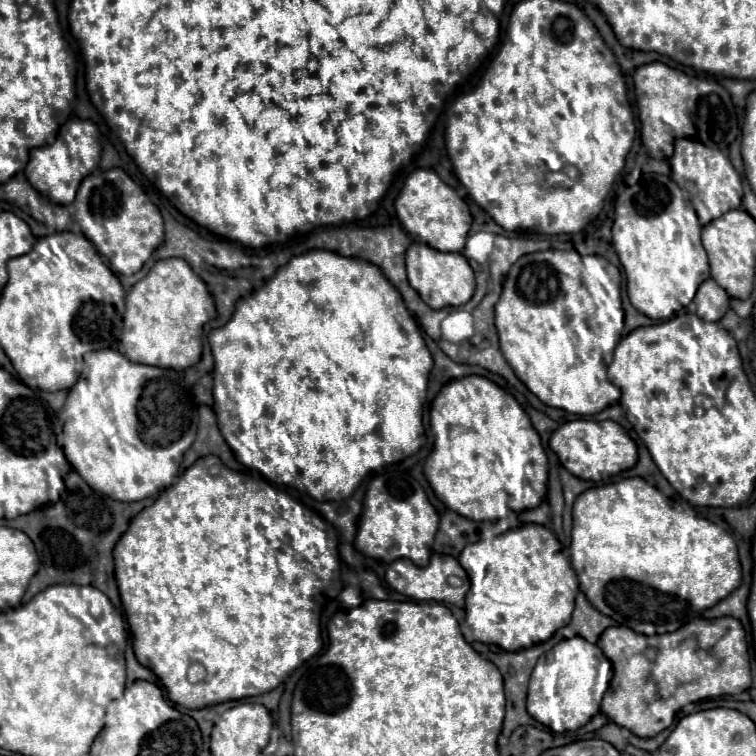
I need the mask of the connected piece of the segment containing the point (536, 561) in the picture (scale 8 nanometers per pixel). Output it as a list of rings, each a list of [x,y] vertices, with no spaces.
[[[527,523],[497,537],[469,543],[461,551],[459,563],[471,581],[469,593],[465,595],[465,619],[473,631],[475,641],[497,645],[505,651],[519,651],[547,641],[557,629],[565,627],[571,621],[575,595],[579,591],[577,575],[569,563],[569,557],[563,555],[555,533],[547,527]]]

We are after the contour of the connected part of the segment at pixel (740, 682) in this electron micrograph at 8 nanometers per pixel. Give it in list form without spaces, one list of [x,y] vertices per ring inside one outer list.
[[[697,617],[679,631],[641,635],[629,627],[609,627],[597,645],[611,661],[613,679],[601,711],[637,737],[655,737],[673,723],[673,715],[687,703],[719,695],[737,695],[751,687],[749,653],[739,619]]]

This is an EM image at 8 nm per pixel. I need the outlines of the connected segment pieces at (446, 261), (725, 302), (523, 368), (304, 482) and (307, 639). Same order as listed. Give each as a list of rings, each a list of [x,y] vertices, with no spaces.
[[[413,243],[407,249],[407,275],[411,287],[431,309],[465,305],[475,291],[473,269],[461,253],[441,253],[423,243]]]
[[[713,279],[699,285],[693,301],[697,305],[697,315],[705,321],[719,321],[729,309],[729,295]]]
[[[575,249],[537,251],[523,255],[507,273],[503,293],[495,305],[495,326],[501,353],[515,375],[545,405],[573,415],[595,415],[619,401],[619,389],[607,381],[607,365],[621,337],[625,314],[621,307],[621,273],[599,255],[580,255]]]
[[[313,249],[303,255],[291,257],[291,261],[285,267],[281,267],[277,275],[271,281],[267,281],[259,291],[255,291],[247,299],[241,297],[237,301],[235,313],[231,315],[229,323],[209,333],[209,345],[215,357],[213,409],[217,415],[221,435],[225,437],[227,445],[231,447],[239,463],[243,463],[249,469],[257,469],[273,485],[289,485],[301,489],[317,501],[341,501],[351,497],[369,473],[411,457],[427,441],[423,429],[423,403],[427,393],[429,371],[433,367],[433,357],[425,345],[417,321],[407,311],[399,291],[395,291],[395,287],[387,283],[387,277],[383,275],[383,271],[379,271],[379,267],[367,263],[365,259],[343,257],[337,251],[325,249]]]
[[[215,455],[197,459],[187,471],[183,472],[175,485],[162,491],[159,499],[151,507],[143,509],[131,521],[129,529],[123,533],[123,537],[119,539],[113,551],[115,579],[133,637],[133,649],[137,661],[143,667],[151,669],[163,681],[163,685],[169,691],[169,699],[173,703],[183,705],[187,709],[203,709],[223,701],[255,697],[273,691],[285,677],[289,677],[307,659],[317,655],[323,647],[315,595],[337,597],[339,594],[340,590],[327,590],[331,587],[327,581],[331,581],[333,571],[337,567],[337,559],[340,559],[338,544],[338,535],[332,525],[329,525],[323,517],[319,517],[315,511],[303,507],[288,494],[275,489],[265,479],[253,479],[251,475],[231,471]]]

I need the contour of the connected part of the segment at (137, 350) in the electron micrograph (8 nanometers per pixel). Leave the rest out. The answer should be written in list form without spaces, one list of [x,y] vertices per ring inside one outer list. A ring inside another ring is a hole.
[[[163,259],[127,293],[121,345],[133,363],[187,369],[201,359],[201,329],[211,317],[215,317],[215,303],[207,285],[183,259]]]

